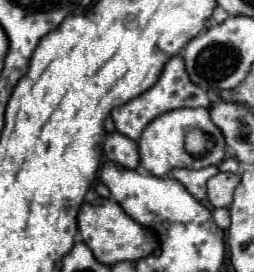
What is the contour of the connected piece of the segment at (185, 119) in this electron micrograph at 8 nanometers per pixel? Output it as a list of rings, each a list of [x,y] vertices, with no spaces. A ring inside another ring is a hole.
[[[178,108],[178,110],[170,110],[166,114],[160,114],[144,128],[144,132],[138,140],[138,152],[140,152],[140,166],[144,166],[154,176],[166,176],[166,174],[170,174],[170,170],[178,168],[178,166],[202,168],[202,166],[210,166],[210,164],[220,164],[224,158],[224,140],[222,140],[220,130],[212,124],[206,108]],[[192,128],[202,128],[202,132],[218,132],[218,140],[216,140],[214,148],[200,158],[190,156],[184,150],[186,132]]]

